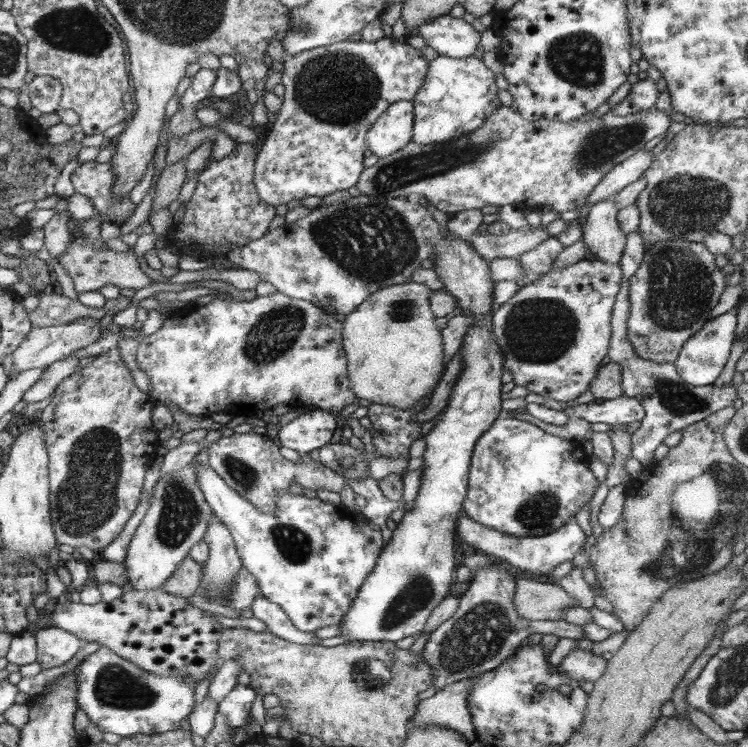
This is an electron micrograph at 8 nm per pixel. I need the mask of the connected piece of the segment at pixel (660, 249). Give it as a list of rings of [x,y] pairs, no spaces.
[[[665,240],[664,242],[656,242],[650,248],[645,250],[643,261],[638,267],[638,270],[629,278],[629,301],[630,301],[630,310],[629,317],[627,320],[627,338],[632,345],[632,349],[636,351],[638,357],[643,360],[650,360],[658,364],[662,363],[676,363],[676,360],[679,359],[679,354],[683,350],[684,343],[687,342],[691,336],[694,336],[702,326],[705,326],[710,318],[710,310],[712,306],[716,306],[720,294],[724,292],[726,288],[726,280],[724,280],[724,274],[722,270],[714,264],[714,253],[705,245],[700,242],[692,242],[690,240]]]

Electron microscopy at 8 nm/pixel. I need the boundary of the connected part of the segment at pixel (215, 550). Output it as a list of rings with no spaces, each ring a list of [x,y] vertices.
[[[215,514],[210,520],[204,540],[210,545],[210,558],[203,565],[203,580],[198,594],[207,597],[210,602],[229,606],[235,576],[243,568],[242,555],[237,551],[230,529]]]

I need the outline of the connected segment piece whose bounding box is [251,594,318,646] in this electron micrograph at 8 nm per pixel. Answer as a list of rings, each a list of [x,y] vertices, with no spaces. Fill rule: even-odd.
[[[261,594],[251,604],[251,609],[254,618],[258,618],[258,620],[262,620],[266,624],[266,632],[270,632],[270,634],[274,634],[274,636],[278,636],[293,644],[304,646],[316,645],[318,638],[314,636],[314,633],[297,630],[289,616],[285,613],[285,610],[280,609],[277,604],[270,602]]]

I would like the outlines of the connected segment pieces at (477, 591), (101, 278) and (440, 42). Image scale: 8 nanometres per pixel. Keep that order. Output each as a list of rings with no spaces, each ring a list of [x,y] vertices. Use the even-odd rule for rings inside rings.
[[[491,557],[491,566],[477,570],[470,579],[467,592],[459,599],[458,610],[438,629],[430,633],[421,655],[435,669],[435,682],[431,687],[442,689],[448,684],[467,679],[472,676],[491,671],[500,666],[509,656],[512,656],[516,649],[526,642],[526,638],[534,633],[552,635],[560,638],[572,638],[574,640],[584,639],[584,630],[577,624],[570,624],[564,620],[535,621],[521,617],[514,606],[515,578],[509,575],[504,565]]]
[[[79,238],[72,241],[67,251],[58,260],[72,278],[77,293],[99,290],[106,284],[114,284],[121,288],[146,288],[151,285],[151,279],[140,267],[135,253],[122,253],[112,249],[92,249],[89,243]]]
[[[449,15],[428,21],[417,29],[416,34],[426,40],[426,46],[442,56],[468,58],[480,46],[480,32],[464,22],[464,18]]]

